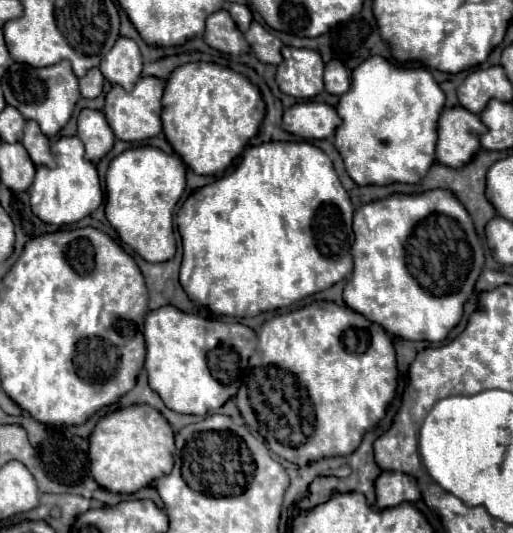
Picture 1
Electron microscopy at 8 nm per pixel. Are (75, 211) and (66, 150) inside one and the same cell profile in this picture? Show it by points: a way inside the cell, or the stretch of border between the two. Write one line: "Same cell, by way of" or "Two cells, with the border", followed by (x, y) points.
Same cell, by way of (84, 191), (75, 155)

